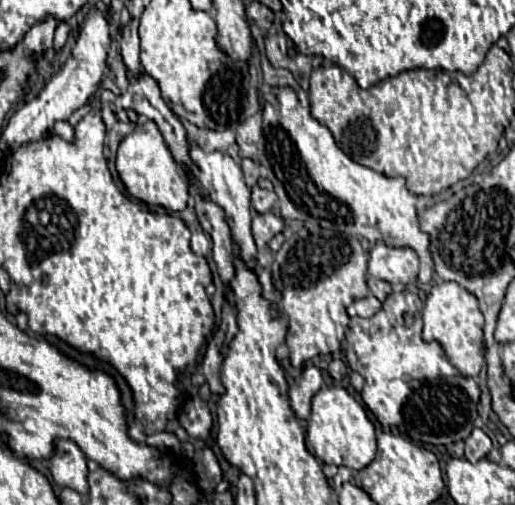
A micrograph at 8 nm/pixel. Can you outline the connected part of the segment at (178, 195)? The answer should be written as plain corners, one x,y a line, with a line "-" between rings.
146,121
136,125
136,129
124,137
116,155
116,169
126,185
128,193
148,205
160,205
168,211
184,211
188,203
188,185
184,181
180,165
170,157
170,149
166,149
166,141
162,141
162,133
154,125
154,121

